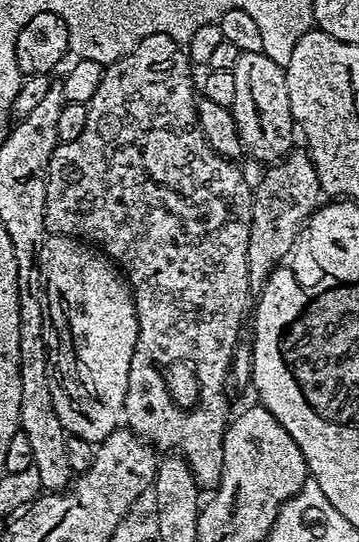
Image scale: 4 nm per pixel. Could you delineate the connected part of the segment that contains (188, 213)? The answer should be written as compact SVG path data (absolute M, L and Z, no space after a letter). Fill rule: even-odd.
M146 35L132 53L127 53L113 65L105 68L102 83L98 91L94 91L94 99L87 103L86 131L78 135L78 139L65 141L57 145L49 161L48 178L46 183L45 223L49 234L62 237L75 237L88 243L95 243L122 270L136 301L138 315L138 339L134 359L130 359L130 379L126 387L125 420L127 428L141 437L157 450L175 451L187 461L192 469L192 480L201 490L212 491L220 483L220 476L224 470L224 432L228 430L230 412L228 413L228 385L232 372L232 356L237 345L241 344L240 328L245 328L244 316L249 316L250 299L254 290L250 287L248 278L248 244L250 243L250 223L252 222L252 203L254 189L244 178L242 170L236 166L235 160L216 153L214 147L204 138L200 130L200 115L198 112L198 89L192 86L193 66L190 64L189 54L182 48L181 42L170 39L170 35ZM173 357L196 357L200 361L200 369L208 365L212 369L212 393L204 397L204 409L200 413L176 413L172 409L172 401L168 401L168 393L164 393L164 385L160 385L160 377L156 377L156 361L172 361Z

